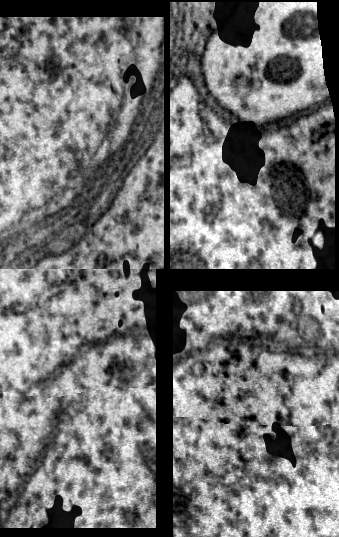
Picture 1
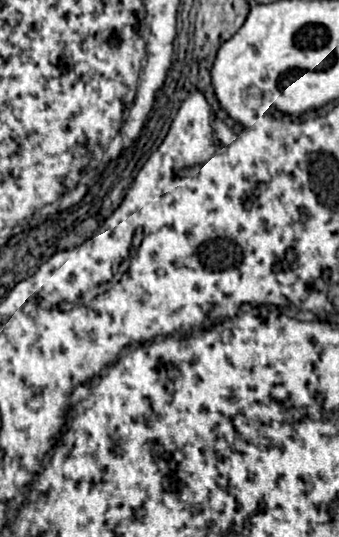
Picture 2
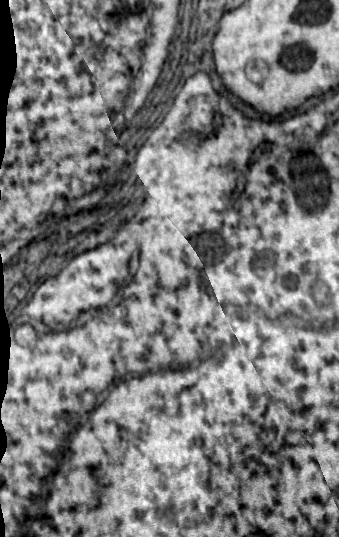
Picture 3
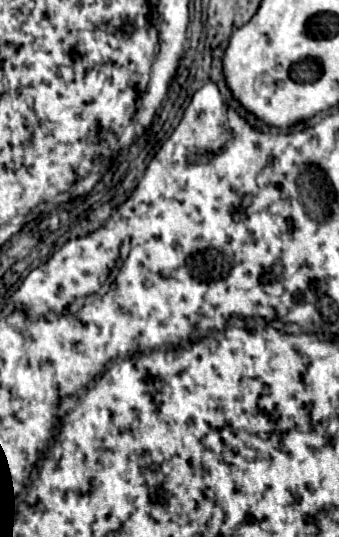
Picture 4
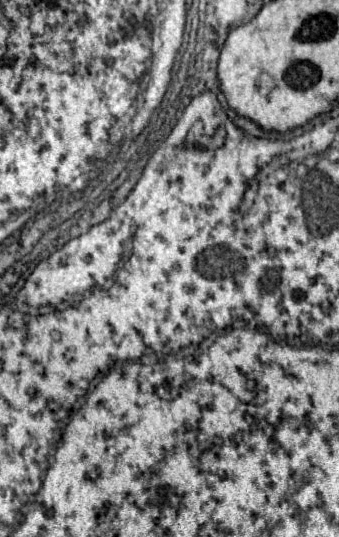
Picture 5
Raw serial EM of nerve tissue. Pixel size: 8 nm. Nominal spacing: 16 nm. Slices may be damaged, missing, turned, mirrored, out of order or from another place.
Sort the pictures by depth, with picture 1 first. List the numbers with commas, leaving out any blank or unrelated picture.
1, 2, 4, 3, 5

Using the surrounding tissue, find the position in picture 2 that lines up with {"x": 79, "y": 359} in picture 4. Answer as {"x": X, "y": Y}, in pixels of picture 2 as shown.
{"x": 92, "y": 347}

